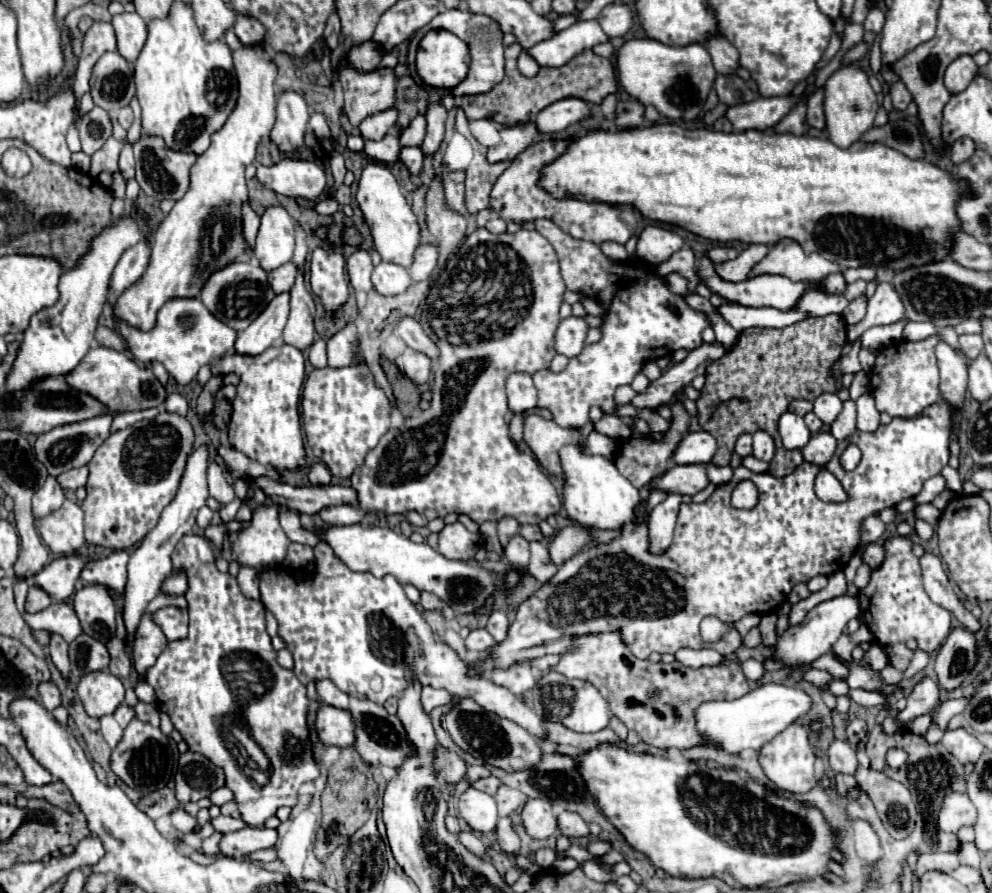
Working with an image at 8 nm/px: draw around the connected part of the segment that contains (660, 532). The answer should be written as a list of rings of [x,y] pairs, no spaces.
[[[668,494],[664,502],[660,502],[648,516],[648,534],[650,534],[650,548],[652,552],[664,552],[664,548],[672,542],[672,532],[678,518],[682,496],[680,494]]]

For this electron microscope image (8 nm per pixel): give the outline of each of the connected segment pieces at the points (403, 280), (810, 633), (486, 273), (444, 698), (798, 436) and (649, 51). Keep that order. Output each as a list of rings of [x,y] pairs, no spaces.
[[[380,262],[374,268],[372,284],[374,284],[376,292],[380,292],[384,296],[394,296],[394,294],[404,292],[412,284],[412,278],[408,274],[408,268],[404,268],[404,266],[392,264],[392,262]]]
[[[836,596],[836,598],[830,598],[826,602],[820,602],[818,606],[814,606],[806,618],[796,624],[796,626],[790,626],[776,642],[776,652],[774,652],[774,658],[776,660],[782,660],[786,662],[786,666],[808,666],[812,660],[820,658],[822,654],[830,652],[832,650],[832,644],[840,638],[840,634],[844,632],[848,620],[852,618],[858,618],[860,614],[860,604],[858,604],[858,596]]]
[[[478,228],[474,230],[464,244],[456,250],[456,254],[448,260],[444,272],[438,276],[438,282],[434,282],[434,286],[430,288],[430,294],[426,298],[426,306],[422,310],[420,316],[420,324],[424,328],[424,332],[432,338],[432,342],[438,346],[440,356],[436,360],[438,368],[434,368],[434,386],[432,386],[432,400],[430,400],[430,408],[424,410],[420,416],[412,416],[404,420],[402,428],[390,428],[378,442],[378,446],[366,456],[366,462],[362,468],[356,468],[356,472],[352,474],[350,482],[352,488],[356,490],[358,496],[358,504],[350,506],[350,504],[340,504],[340,506],[328,506],[322,508],[318,512],[318,516],[326,522],[326,524],[358,524],[366,514],[384,514],[384,516],[392,516],[392,514],[406,514],[410,510],[416,510],[418,514],[424,514],[428,520],[434,518],[444,518],[450,512],[456,514],[466,514],[470,516],[474,522],[482,524],[486,520],[500,520],[500,516],[514,516],[520,524],[538,524],[542,520],[546,520],[550,514],[556,514],[562,506],[558,492],[554,488],[554,484],[546,478],[546,474],[540,470],[538,462],[534,456],[530,454],[522,454],[516,444],[510,440],[508,434],[508,424],[504,422],[504,414],[508,412],[508,402],[506,402],[506,390],[504,390],[504,382],[508,378],[508,374],[512,372],[528,372],[534,374],[538,370],[544,370],[550,366],[556,350],[554,350],[554,332],[556,326],[560,322],[558,310],[562,304],[562,296],[564,296],[564,280],[560,276],[560,268],[558,268],[558,260],[556,260],[556,252],[552,248],[552,244],[548,244],[548,240],[538,234],[536,230],[518,230],[514,234],[504,232],[504,234],[492,234],[486,228]]]
[[[424,686],[420,700],[422,700],[424,712],[430,712],[436,706],[450,704],[452,702],[452,694],[450,692],[444,692],[444,690],[438,690],[438,688],[432,688],[432,686]]]
[[[784,412],[778,422],[778,432],[788,450],[804,448],[810,440],[810,430],[804,424],[802,416],[796,416],[794,412]]]
[[[632,38],[616,50],[616,74],[624,92],[644,106],[652,104],[670,120],[694,120],[702,112],[716,78],[712,60],[702,44],[666,46],[650,38]]]

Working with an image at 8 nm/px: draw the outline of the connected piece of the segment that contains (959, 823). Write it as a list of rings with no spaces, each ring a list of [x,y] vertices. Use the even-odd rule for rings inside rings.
[[[950,792],[944,796],[942,808],[938,812],[938,828],[944,832],[958,832],[962,826],[972,826],[976,822],[976,808],[966,794]]]

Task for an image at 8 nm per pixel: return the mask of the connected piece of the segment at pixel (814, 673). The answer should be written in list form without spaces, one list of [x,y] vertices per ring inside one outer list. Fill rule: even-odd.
[[[806,668],[806,670],[802,672],[802,678],[808,680],[808,682],[812,682],[812,684],[816,684],[818,688],[824,686],[824,684],[830,684],[830,680],[832,680],[832,676],[830,676],[828,672],[814,670],[814,668]]]

